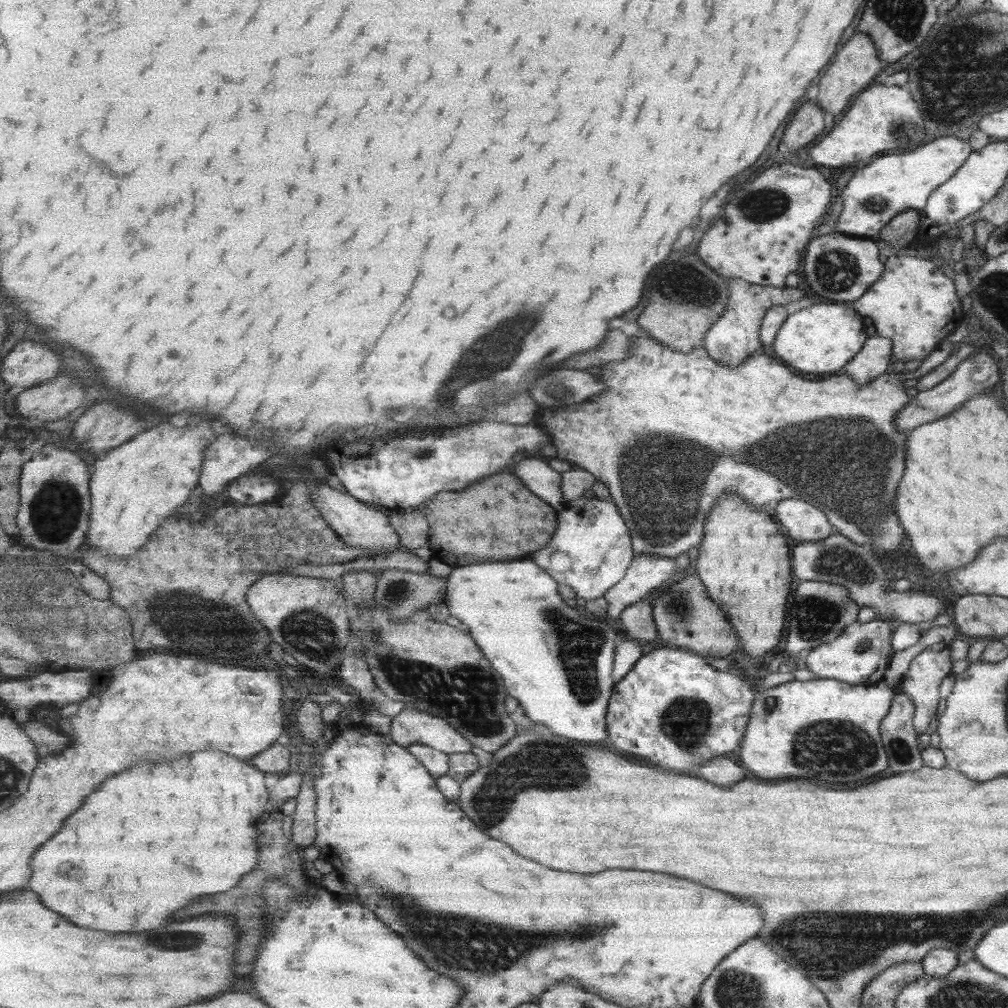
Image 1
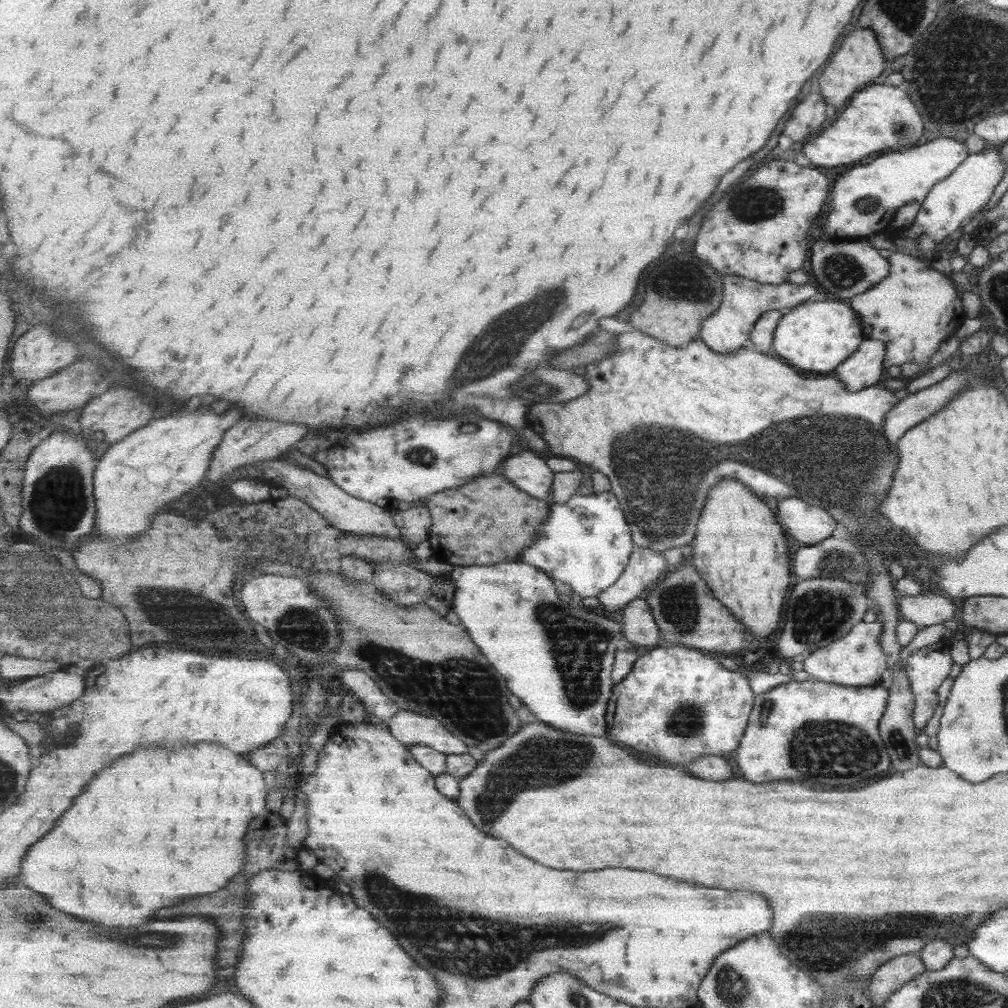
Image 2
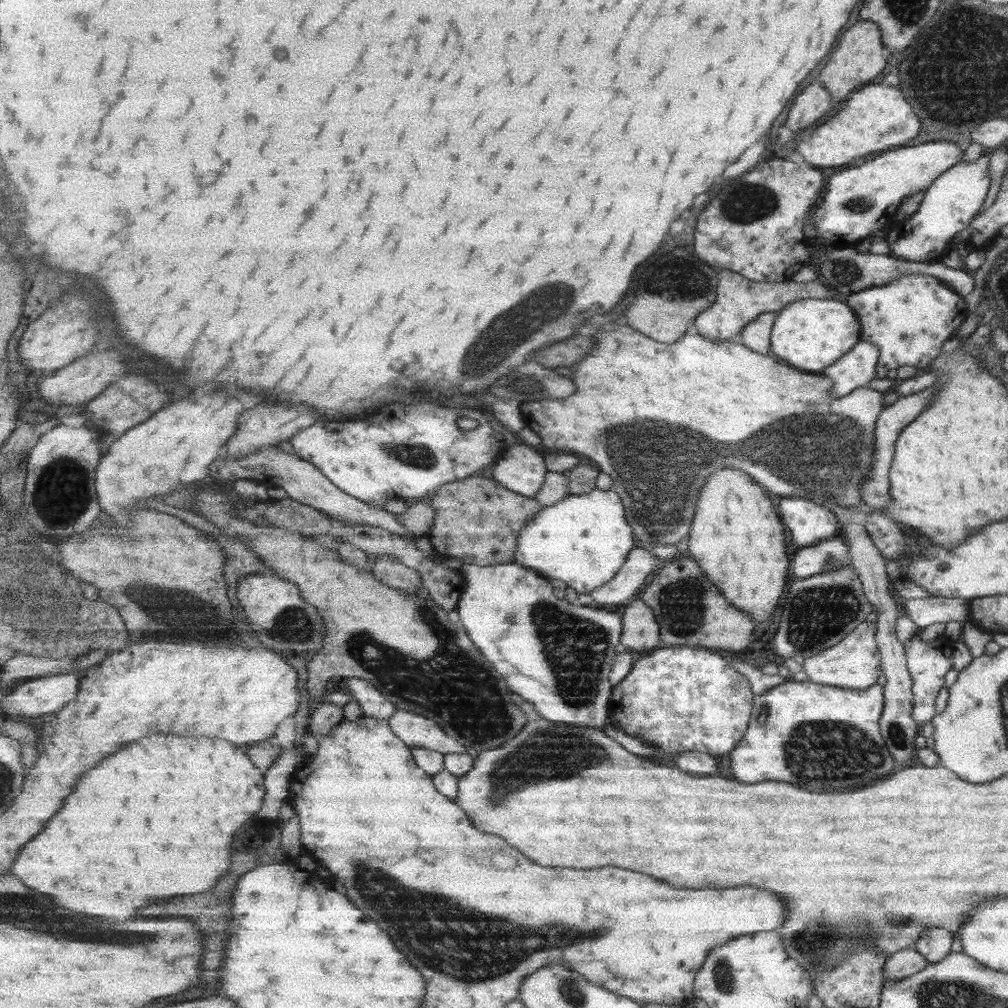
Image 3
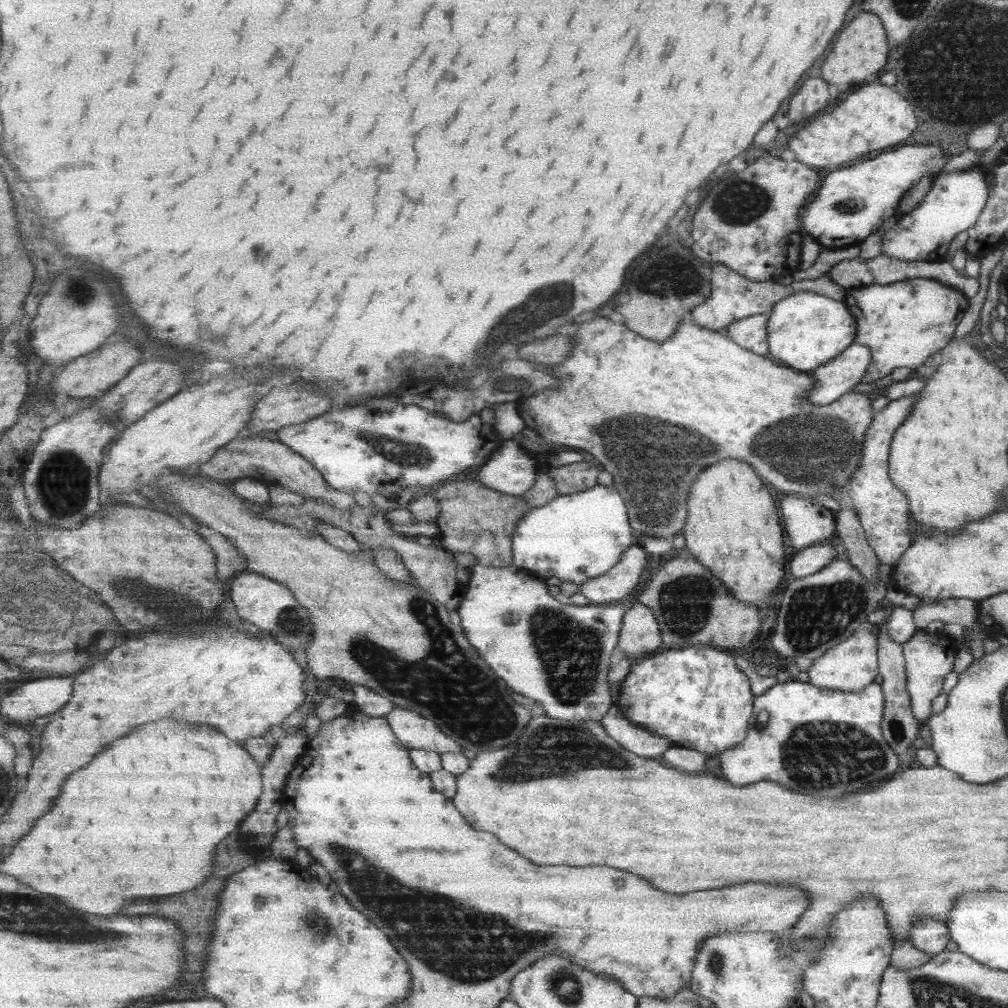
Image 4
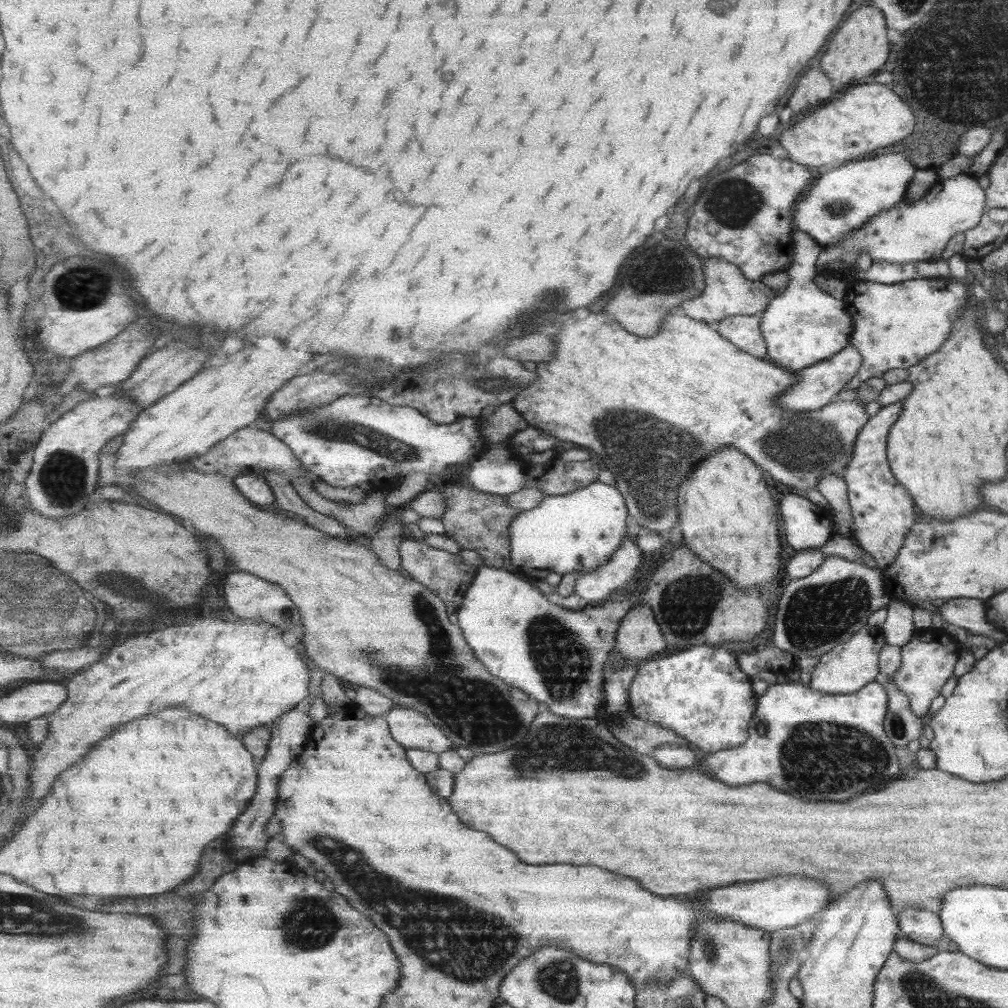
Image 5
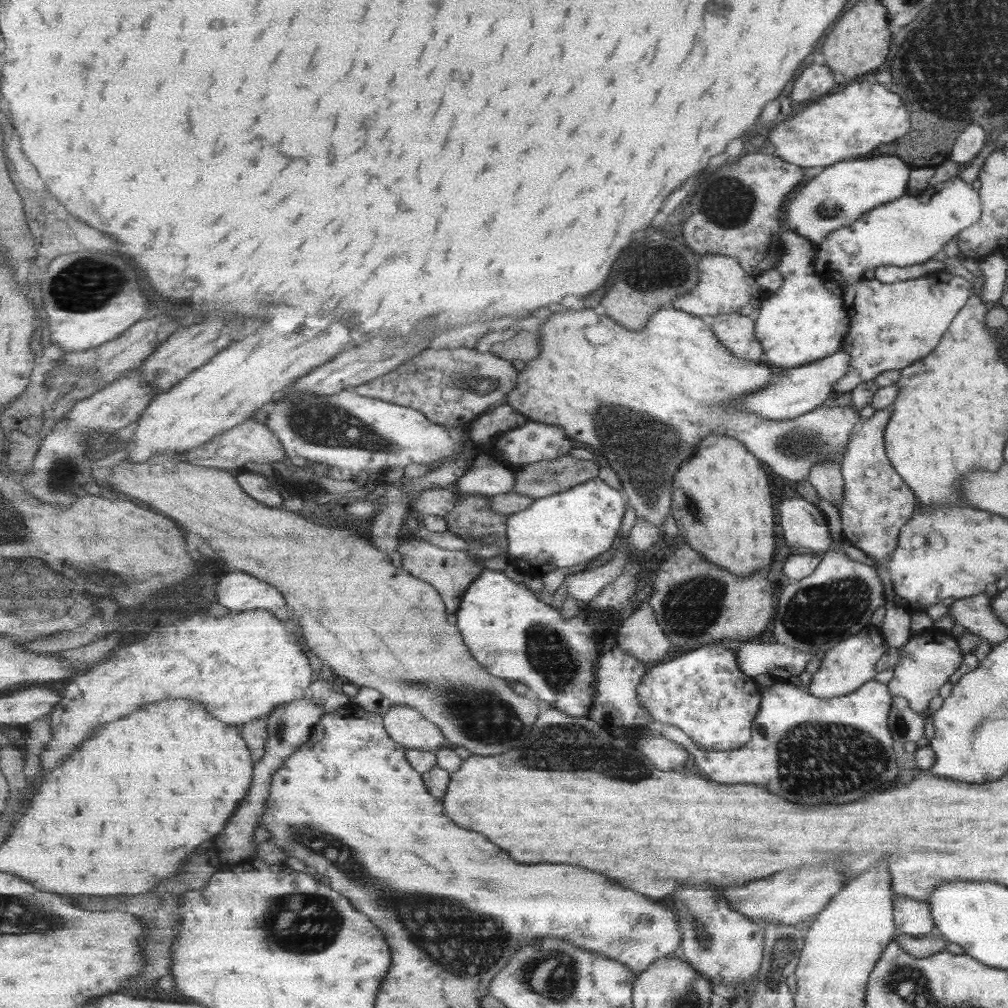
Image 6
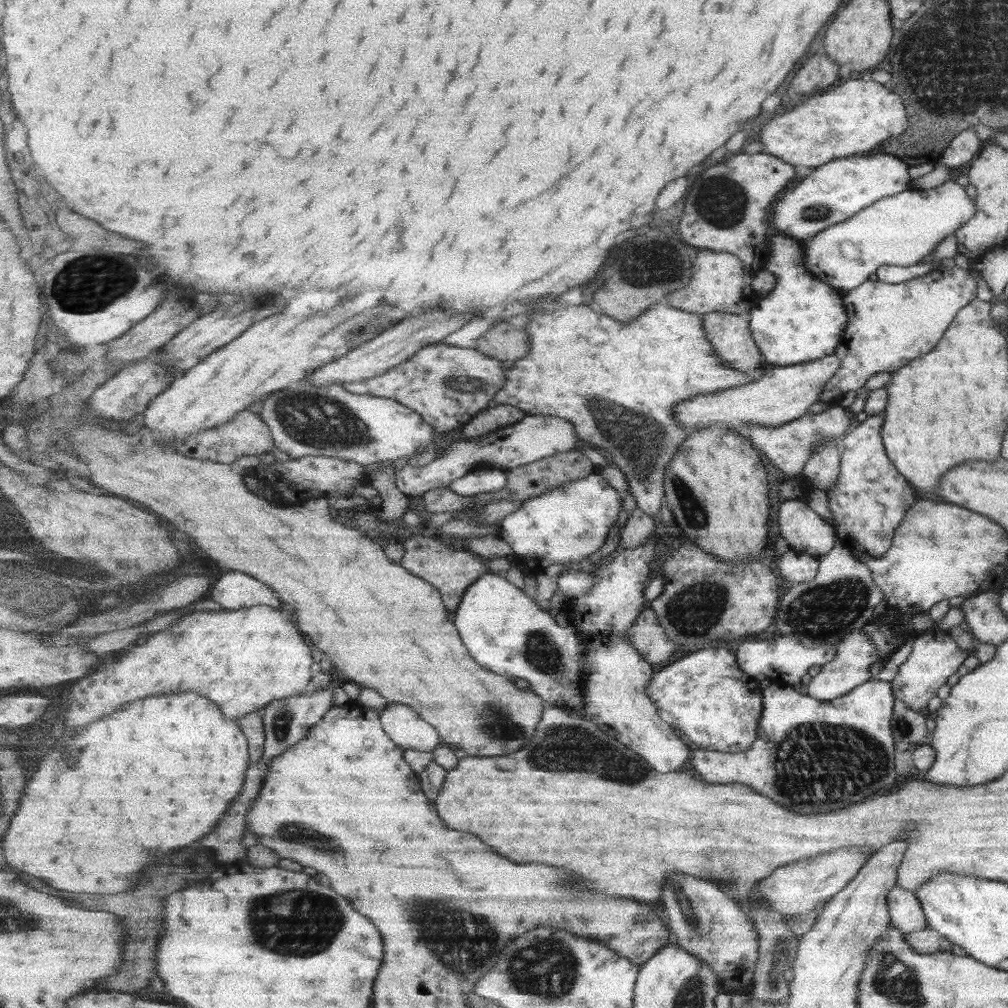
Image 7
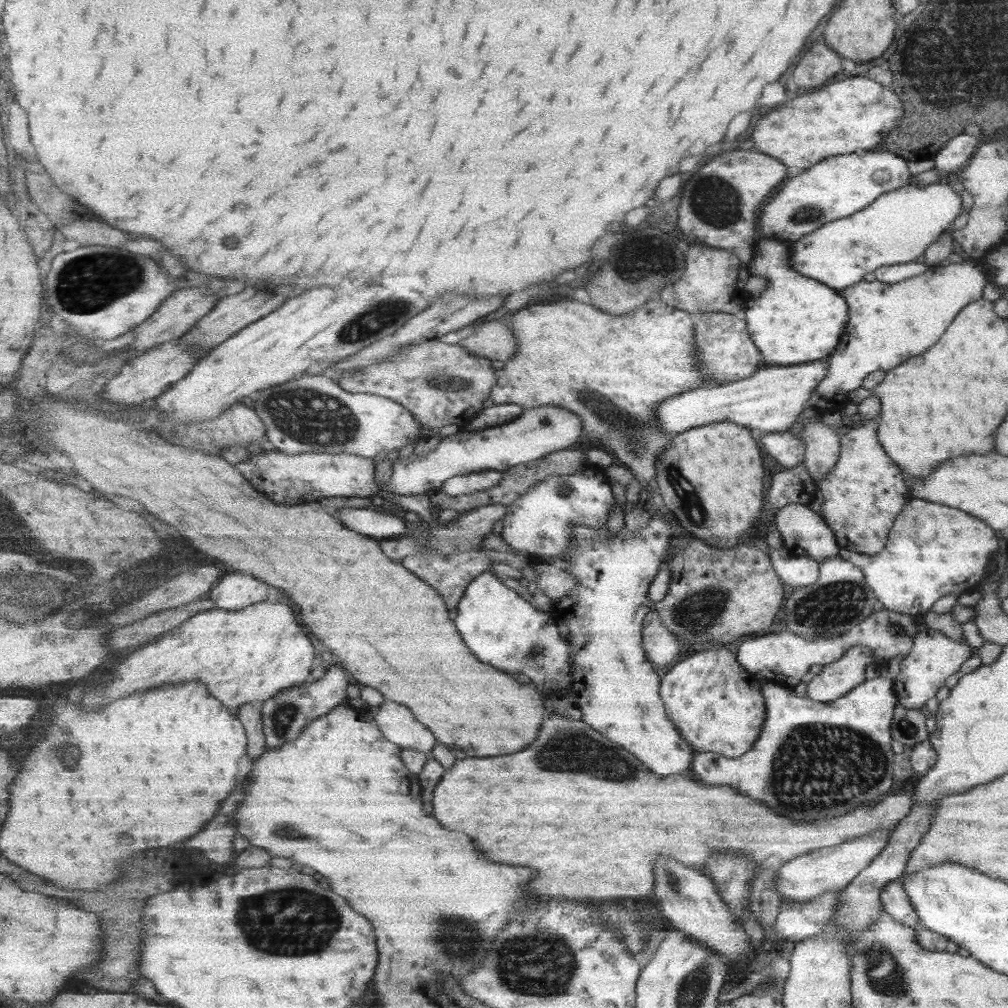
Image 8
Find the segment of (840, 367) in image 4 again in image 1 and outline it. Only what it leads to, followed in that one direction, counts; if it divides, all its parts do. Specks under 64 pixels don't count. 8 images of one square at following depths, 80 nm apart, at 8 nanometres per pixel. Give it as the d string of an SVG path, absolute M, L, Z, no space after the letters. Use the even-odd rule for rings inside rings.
M866 338L859 352L843 366L840 373L849 376L855 384L865 384L890 371L889 356L892 356L891 342L887 338Z

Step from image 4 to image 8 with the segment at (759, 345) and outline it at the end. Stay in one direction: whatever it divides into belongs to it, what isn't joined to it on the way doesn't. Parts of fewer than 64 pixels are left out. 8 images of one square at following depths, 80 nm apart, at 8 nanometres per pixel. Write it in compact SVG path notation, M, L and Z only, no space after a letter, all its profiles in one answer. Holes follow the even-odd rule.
M725 312L703 313L696 316L695 328L696 345L698 346L697 362L706 378L706 384L732 383L748 379L759 369L762 356L749 340L751 334L745 332L745 322L737 315Z

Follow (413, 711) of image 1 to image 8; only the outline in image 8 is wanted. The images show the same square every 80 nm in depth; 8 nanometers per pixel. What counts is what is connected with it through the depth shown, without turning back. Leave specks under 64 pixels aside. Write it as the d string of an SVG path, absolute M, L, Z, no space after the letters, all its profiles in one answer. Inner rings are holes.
M386 699L375 710L375 717L381 732L397 746L425 752L431 756L437 738L425 724L416 719L408 706Z

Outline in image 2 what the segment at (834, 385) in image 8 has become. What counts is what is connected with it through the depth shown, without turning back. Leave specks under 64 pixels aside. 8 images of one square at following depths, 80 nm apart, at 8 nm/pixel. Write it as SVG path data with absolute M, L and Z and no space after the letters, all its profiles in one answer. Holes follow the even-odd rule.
M899 251L889 252L886 259L889 263L887 276L845 302L860 320L863 339L879 340L883 343L885 354L881 361L881 370L886 372L890 366L899 367L907 362L925 366L933 352L937 352L939 343L951 337L966 318L962 308L961 291L954 286L950 276L930 267L928 259L921 260Z

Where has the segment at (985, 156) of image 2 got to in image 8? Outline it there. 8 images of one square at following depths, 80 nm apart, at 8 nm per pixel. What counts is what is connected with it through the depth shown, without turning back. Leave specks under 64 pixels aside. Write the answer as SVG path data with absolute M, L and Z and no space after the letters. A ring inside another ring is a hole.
M945 182L931 185L901 186L895 190L884 192L865 208L854 212L845 218L831 220L822 224L808 235L789 243L789 264L797 272L810 279L817 280L829 288L840 291L863 278L863 274L873 272L876 268L892 264L907 264L913 262L923 250L938 240L938 236L952 224L961 212L961 199Z

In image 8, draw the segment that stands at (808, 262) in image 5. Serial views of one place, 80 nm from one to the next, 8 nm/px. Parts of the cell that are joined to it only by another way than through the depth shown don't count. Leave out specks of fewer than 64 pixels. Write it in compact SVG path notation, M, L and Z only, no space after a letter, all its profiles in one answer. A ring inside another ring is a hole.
M762 238L761 242L757 243L755 246L755 251L752 260L746 265L748 275L759 275L765 278L765 289L761 291L761 294L757 298L750 297L744 306L743 312L745 312L745 317L748 319L748 332L752 336L753 344L757 345L757 348L761 351L761 356L764 358L765 363L769 364L781 364L781 366L790 366L790 365L799 365L802 363L809 363L821 359L826 359L831 353L834 352L836 344L840 340L841 334L844 332L847 323L847 304L845 300L840 296L839 291L833 288L827 288L825 284L817 282L817 280L810 279L809 277L803 276L800 272L797 272L796 269L793 269L789 264L790 261L790 246L789 243L785 241L778 240L767 240L767 238Z

